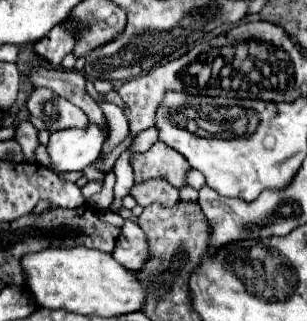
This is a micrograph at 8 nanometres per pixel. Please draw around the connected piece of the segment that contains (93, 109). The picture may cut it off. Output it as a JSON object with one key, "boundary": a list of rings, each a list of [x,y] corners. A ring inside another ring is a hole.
{"boundary":[[[36,65],[30,69],[28,77],[34,87],[50,87],[60,97],[78,105],[94,123],[106,123],[98,101],[92,99],[86,91],[86,77],[80,71]]]}

